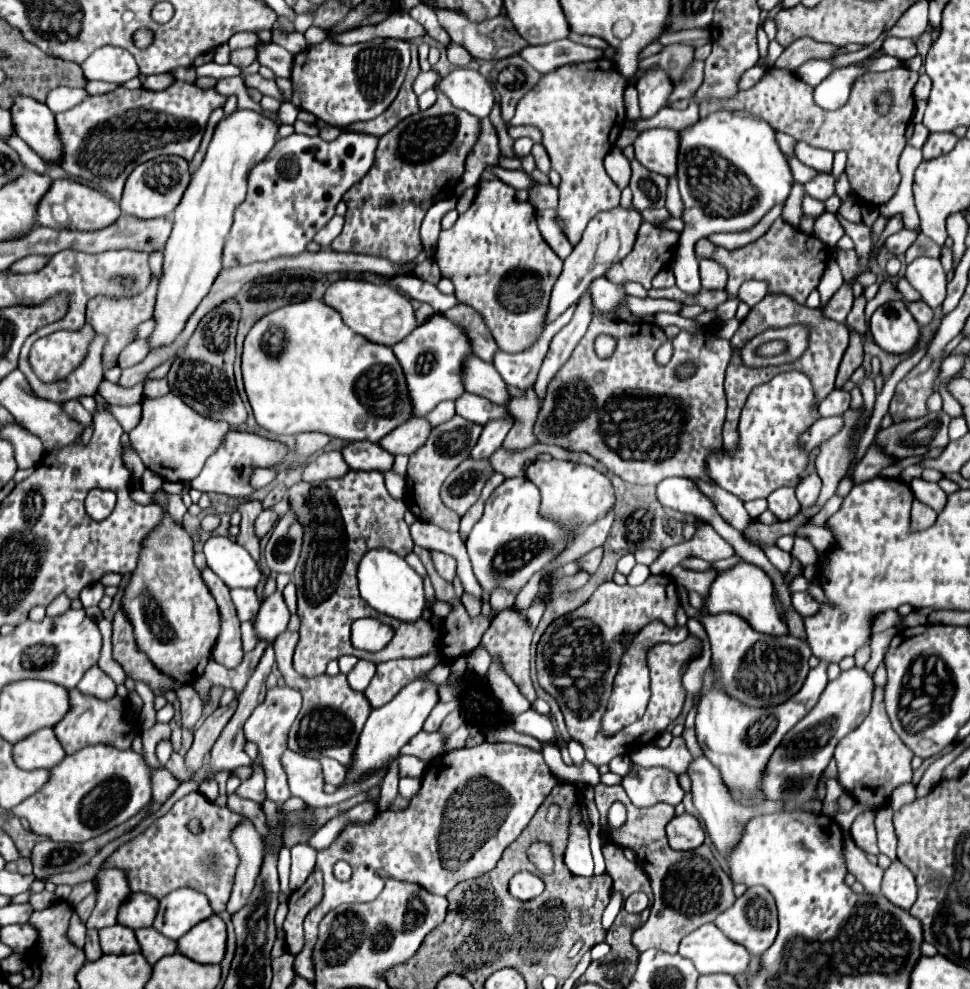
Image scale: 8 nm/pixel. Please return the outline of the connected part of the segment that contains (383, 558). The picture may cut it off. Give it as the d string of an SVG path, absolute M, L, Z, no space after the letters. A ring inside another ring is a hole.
M374 548L364 554L358 566L358 586L360 596L380 614L388 614L402 622L414 622L422 616L424 610L424 588L422 578L406 564L406 560L388 548Z

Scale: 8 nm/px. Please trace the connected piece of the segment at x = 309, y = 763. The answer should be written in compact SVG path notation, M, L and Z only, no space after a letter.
M286 750L282 754L282 768L286 772L292 796L302 798L308 806L332 806L340 802L334 796L324 794L324 780L318 760Z

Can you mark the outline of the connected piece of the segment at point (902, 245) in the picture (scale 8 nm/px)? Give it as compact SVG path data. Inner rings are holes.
M902 228L900 232L896 232L896 234L892 234L888 240L886 240L886 248L890 250L890 252L894 252L896 256L900 256L900 254L904 254L914 242L916 242L916 238L918 238L918 230L908 230L908 228Z

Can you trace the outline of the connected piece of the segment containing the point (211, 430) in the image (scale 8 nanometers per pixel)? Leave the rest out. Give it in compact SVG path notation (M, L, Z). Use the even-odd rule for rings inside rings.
M168 394L164 398L144 398L142 420L130 432L130 442L136 448L138 456L142 458L144 466L148 470L152 470L154 474L158 474L160 478L164 478L168 482L190 482L200 474L200 468L204 466L204 460L220 446L220 440L222 440L224 432L228 432L228 428L230 426L226 422L222 422L222 420L216 422L216 420L210 420L206 416L200 416L196 410L186 406L178 396Z

